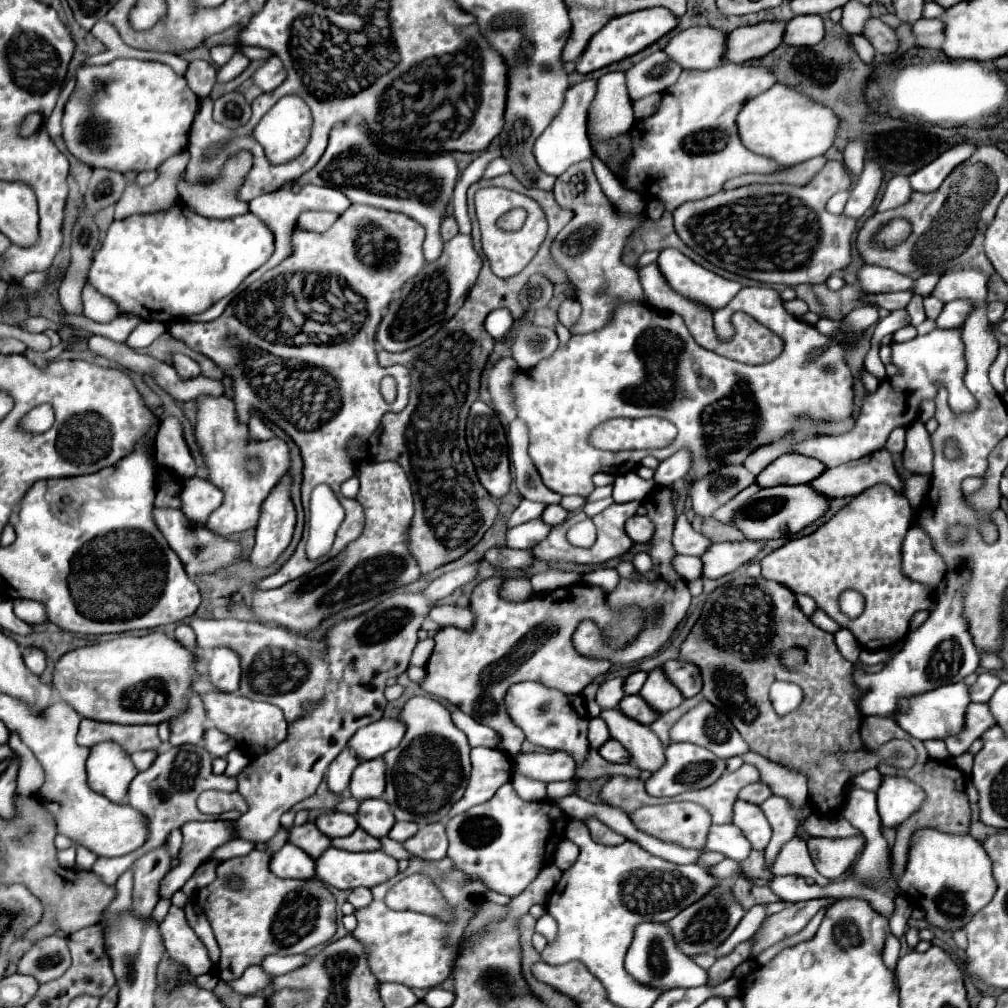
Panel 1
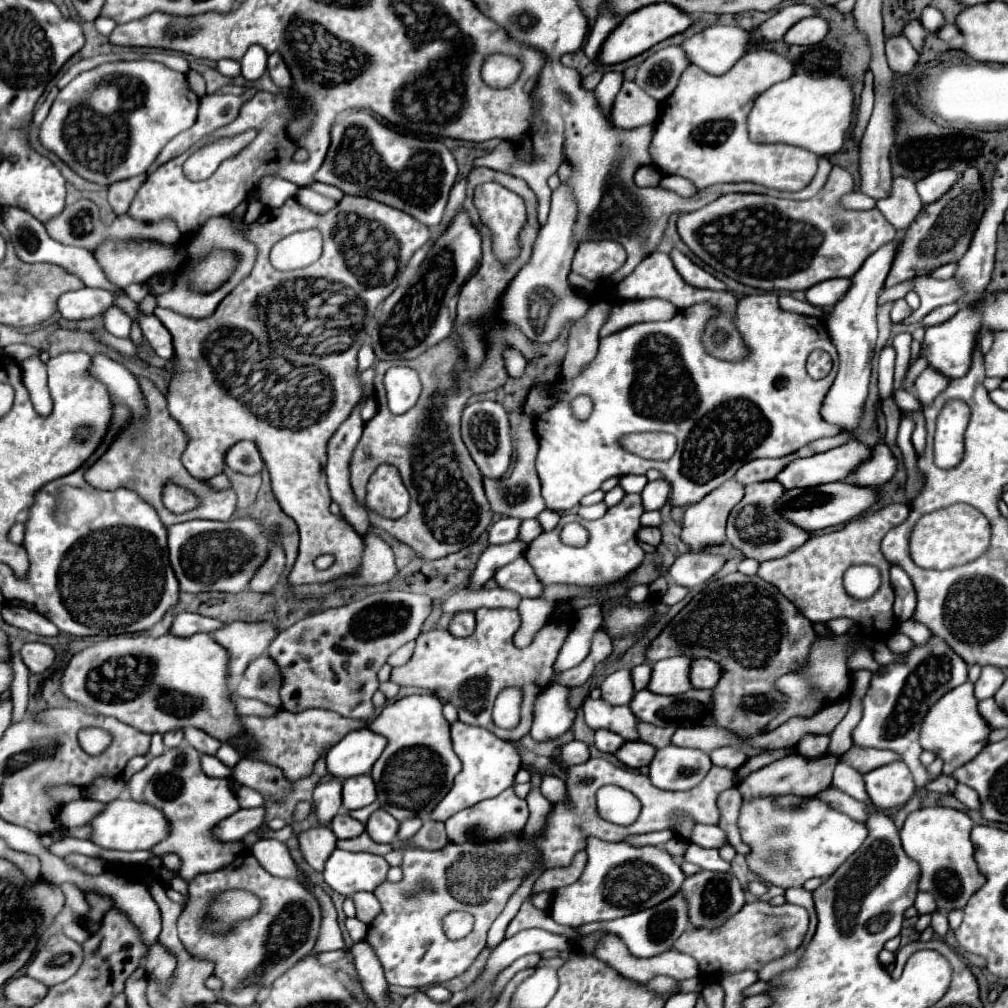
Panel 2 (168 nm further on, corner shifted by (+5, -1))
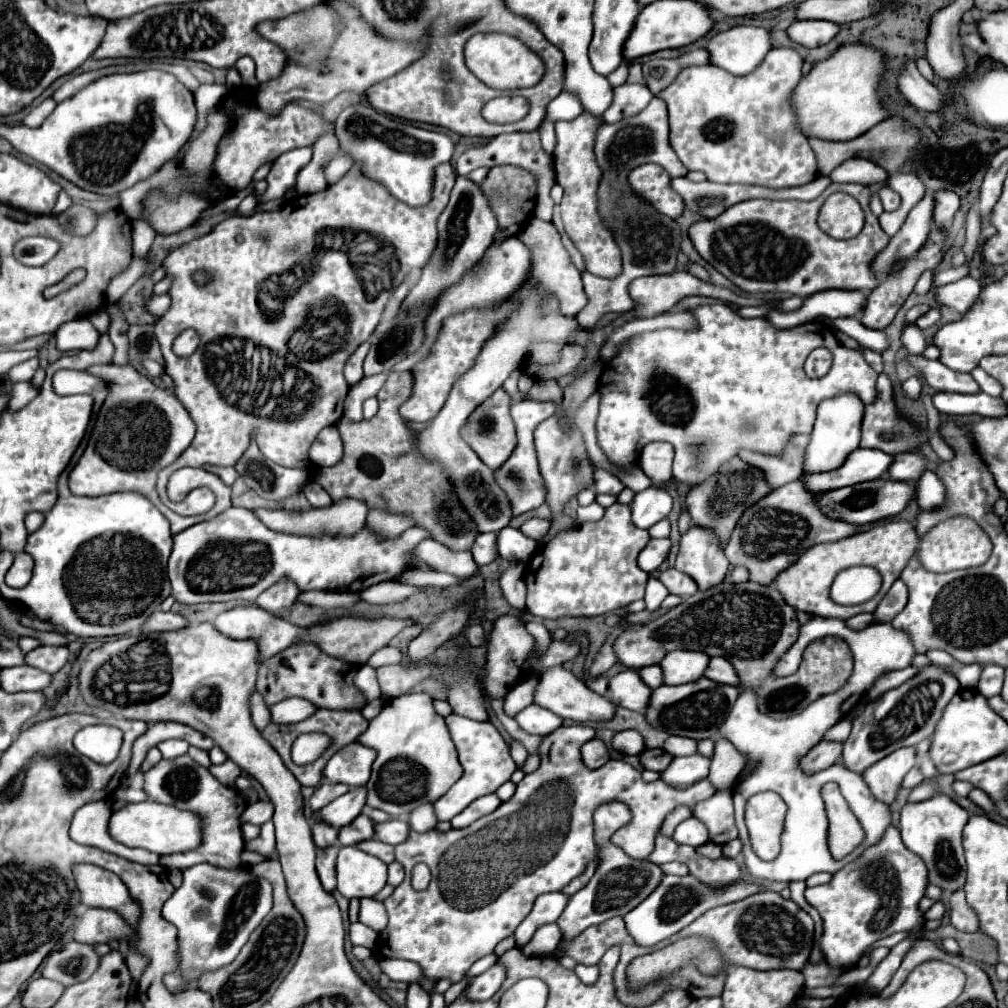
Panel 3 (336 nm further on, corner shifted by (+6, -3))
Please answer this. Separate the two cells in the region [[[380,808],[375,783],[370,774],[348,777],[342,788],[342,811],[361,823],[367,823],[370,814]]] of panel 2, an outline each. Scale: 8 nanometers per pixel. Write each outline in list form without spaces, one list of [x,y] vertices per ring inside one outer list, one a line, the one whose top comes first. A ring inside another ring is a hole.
[[[370,774],[348,777],[342,788],[342,811],[353,812],[377,802],[375,783]]]
[[[378,802],[372,803],[367,807],[360,808],[358,810],[353,810],[353,812],[349,812],[350,816],[356,818],[361,823],[367,823],[370,814],[373,813],[376,809],[380,808],[380,804]]]

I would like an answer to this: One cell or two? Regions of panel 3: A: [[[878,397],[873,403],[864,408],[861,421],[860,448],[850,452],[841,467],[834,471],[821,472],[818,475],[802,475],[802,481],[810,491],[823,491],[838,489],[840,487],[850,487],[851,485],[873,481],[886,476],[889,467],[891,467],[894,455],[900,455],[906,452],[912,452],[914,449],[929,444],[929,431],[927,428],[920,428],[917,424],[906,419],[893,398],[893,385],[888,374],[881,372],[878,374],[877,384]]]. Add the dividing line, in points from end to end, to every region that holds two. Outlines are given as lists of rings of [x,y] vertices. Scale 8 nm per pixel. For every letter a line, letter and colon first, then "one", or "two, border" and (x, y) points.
A: two, border (860, 448), (876, 448), (893, 456)

